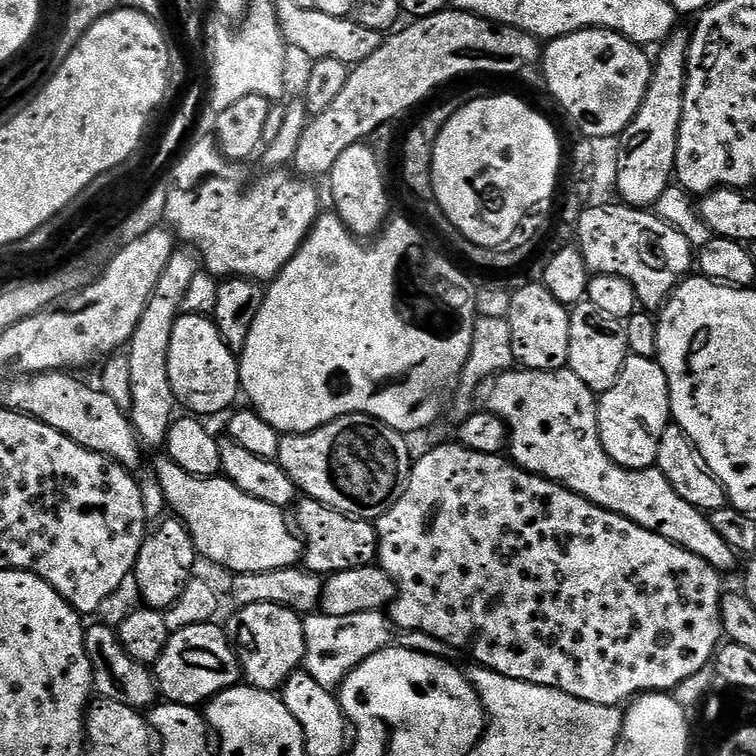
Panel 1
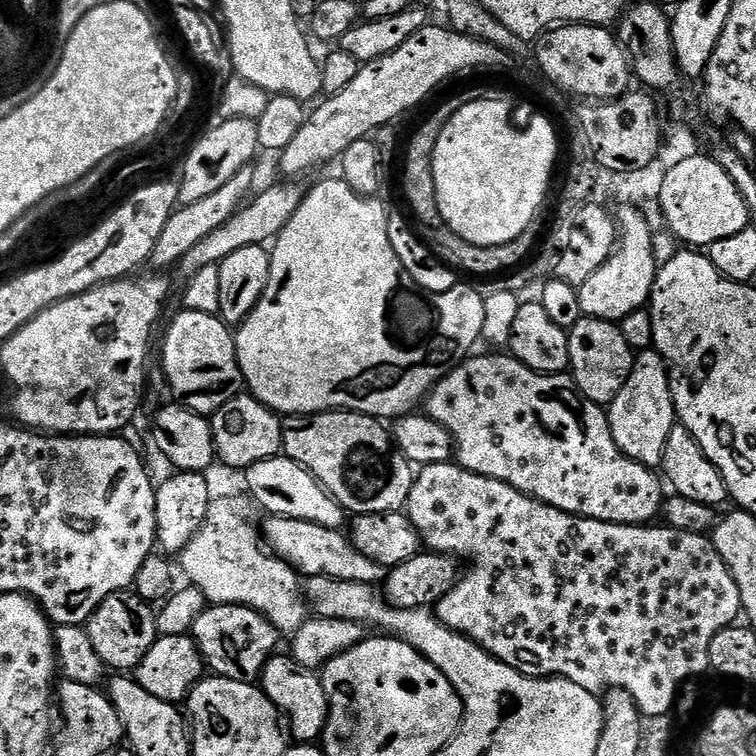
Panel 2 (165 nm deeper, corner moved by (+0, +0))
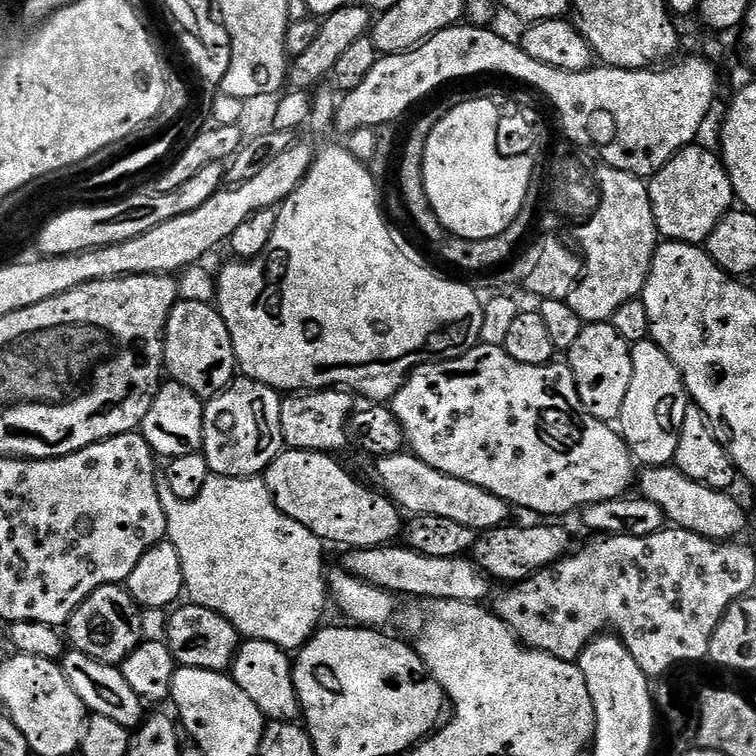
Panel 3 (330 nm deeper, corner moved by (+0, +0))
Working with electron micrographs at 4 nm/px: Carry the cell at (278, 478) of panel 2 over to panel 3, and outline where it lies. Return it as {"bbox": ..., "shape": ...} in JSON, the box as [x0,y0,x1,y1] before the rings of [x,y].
{"bbox":[262,448,403,550],"shape":[[[288,448],[270,462],[262,479],[278,510],[294,518],[294,522],[302,522],[325,545],[341,544],[341,549],[351,550],[393,543],[403,531],[401,509],[383,491],[359,484],[336,460],[339,459],[335,455],[326,452]]]}

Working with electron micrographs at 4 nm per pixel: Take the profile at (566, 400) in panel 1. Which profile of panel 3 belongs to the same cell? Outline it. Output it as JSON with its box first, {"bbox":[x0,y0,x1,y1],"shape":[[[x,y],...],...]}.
{"bbox":[390,343,638,518],"shape":[[[479,343],[457,360],[441,360],[435,364],[423,364],[415,368],[405,380],[403,386],[396,391],[390,401],[390,407],[404,428],[404,439],[413,456],[426,462],[426,466],[434,466],[434,470],[442,470],[442,474],[450,474],[454,478],[462,478],[462,482],[470,482],[474,486],[482,486],[490,494],[502,498],[510,506],[516,504],[528,512],[537,512],[540,518],[564,518],[567,512],[579,513],[598,502],[610,502],[610,498],[629,495],[631,486],[638,476],[638,468],[632,459],[632,451],[619,431],[609,421],[594,418],[582,406],[582,398],[578,398],[576,379],[571,368],[564,362],[553,362],[542,366],[526,366],[522,362],[514,362],[510,354],[504,352],[498,344]]]}

